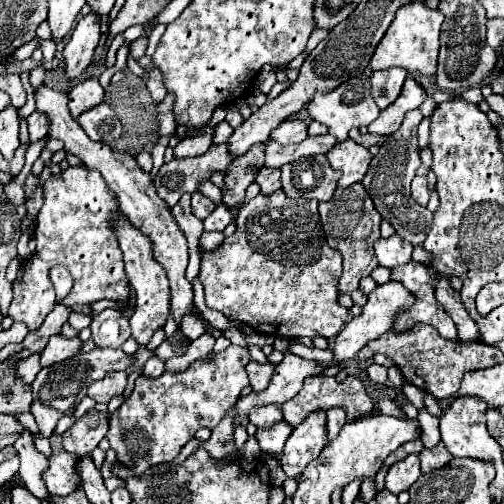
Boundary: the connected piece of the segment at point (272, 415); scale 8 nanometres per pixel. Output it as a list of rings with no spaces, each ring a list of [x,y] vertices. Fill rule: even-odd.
[[[267,405],[267,407],[257,407],[255,411],[251,411],[249,415],[249,423],[253,423],[257,429],[263,427],[273,427],[273,423],[283,421],[281,409],[277,405]]]

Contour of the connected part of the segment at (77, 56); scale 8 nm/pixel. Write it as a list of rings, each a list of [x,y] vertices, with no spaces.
[[[95,11],[85,15],[71,33],[71,39],[65,45],[65,73],[67,79],[75,79],[93,63],[95,47],[101,39],[101,21]]]

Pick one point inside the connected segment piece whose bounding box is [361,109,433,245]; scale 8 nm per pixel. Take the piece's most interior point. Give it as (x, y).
(387, 180)

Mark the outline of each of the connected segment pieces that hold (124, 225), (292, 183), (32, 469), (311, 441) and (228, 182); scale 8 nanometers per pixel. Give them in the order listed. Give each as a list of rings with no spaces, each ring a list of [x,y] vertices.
[[[119,219],[119,225],[115,225],[115,233],[119,235],[119,245],[123,251],[123,261],[125,261],[125,273],[127,279],[131,283],[131,287],[135,289],[135,313],[131,315],[129,323],[131,323],[131,331],[133,331],[133,339],[139,345],[147,345],[153,337],[155,331],[163,329],[167,319],[169,319],[169,301],[171,301],[171,291],[169,291],[169,279],[163,271],[163,267],[159,267],[159,263],[155,263],[153,255],[151,255],[151,241],[135,227],[131,227],[131,223],[127,219]]]
[[[325,155],[303,157],[281,169],[283,191],[289,197],[329,201],[339,181],[339,171],[331,169]]]
[[[25,429],[13,447],[21,457],[19,479],[39,501],[51,503],[51,495],[43,483],[43,471],[47,471],[47,457],[35,449],[33,435]]]
[[[313,411],[293,429],[281,453],[281,467],[287,477],[297,479],[327,443],[327,413]]]
[[[259,143],[259,145],[251,147],[245,155],[235,159],[235,163],[231,165],[231,171],[227,171],[225,183],[221,187],[223,205],[227,205],[227,207],[241,205],[241,201],[245,199],[247,187],[255,181],[255,175],[259,173],[259,169],[263,165],[263,151],[265,151],[265,143]]]

